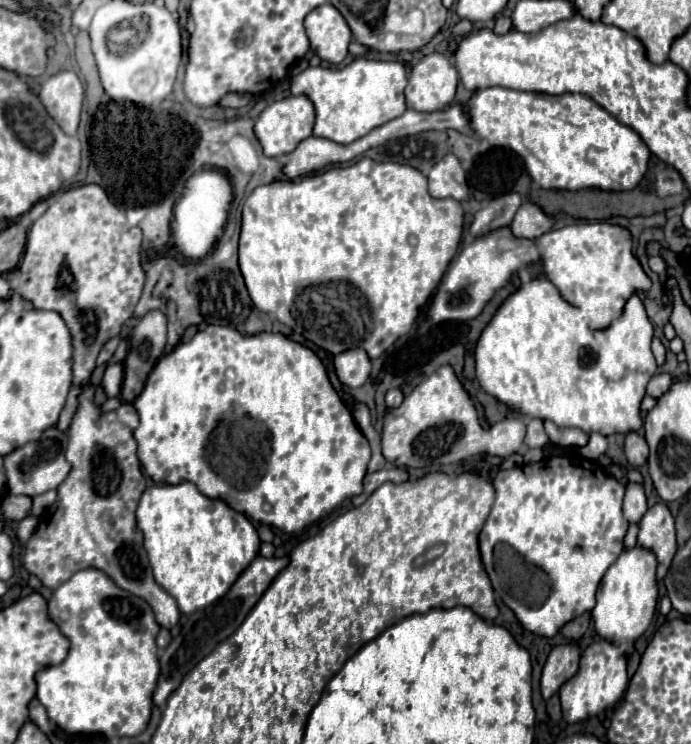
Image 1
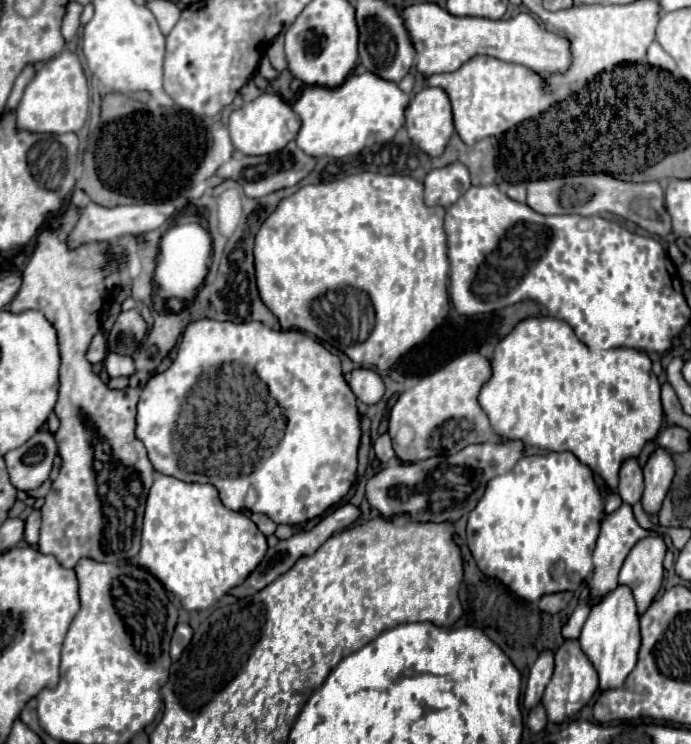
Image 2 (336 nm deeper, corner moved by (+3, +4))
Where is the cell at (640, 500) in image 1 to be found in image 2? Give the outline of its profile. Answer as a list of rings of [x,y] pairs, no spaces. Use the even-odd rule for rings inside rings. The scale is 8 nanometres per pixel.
[[[621,505],[617,511],[613,511],[611,515],[607,515],[607,519],[601,523],[601,531],[599,531],[599,537],[597,537],[597,545],[595,545],[595,553],[593,553],[593,571],[591,571],[591,577],[585,581],[587,583],[587,589],[589,589],[589,597],[587,597],[587,603],[593,607],[593,603],[597,603],[597,599],[601,599],[601,595],[607,595],[609,591],[613,591],[613,587],[617,587],[617,575],[619,575],[619,569],[625,561],[625,557],[629,555],[631,547],[649,535],[665,537],[664,534],[648,531],[639,527],[639,523],[635,521],[633,517],[633,511],[629,505]]]

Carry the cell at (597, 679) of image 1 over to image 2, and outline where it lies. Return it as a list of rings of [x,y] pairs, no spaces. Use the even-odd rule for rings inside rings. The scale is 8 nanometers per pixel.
[[[563,641],[563,645],[557,649],[555,653],[555,671],[553,677],[543,693],[543,707],[547,711],[547,719],[553,723],[563,723],[565,719],[573,717],[581,707],[585,707],[589,703],[589,699],[595,695],[597,691],[597,671],[593,669],[591,661],[587,659],[587,655],[581,651],[579,641]]]

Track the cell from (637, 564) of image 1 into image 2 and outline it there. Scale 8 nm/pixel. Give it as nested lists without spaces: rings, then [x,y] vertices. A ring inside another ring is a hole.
[[[619,585],[599,605],[595,605],[591,609],[591,613],[583,625],[579,643],[599,675],[599,689],[601,691],[617,689],[625,683],[627,675],[633,671],[633,667],[637,663],[637,651],[641,645],[639,615],[637,615],[635,599],[633,599],[629,587]]]

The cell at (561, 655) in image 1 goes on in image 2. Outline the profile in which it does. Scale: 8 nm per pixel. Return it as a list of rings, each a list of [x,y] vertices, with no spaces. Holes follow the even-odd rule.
[[[543,651],[539,655],[539,659],[535,661],[535,665],[531,667],[531,671],[529,671],[525,699],[523,699],[525,709],[531,709],[541,701],[543,691],[545,691],[549,679],[551,679],[551,675],[553,675],[553,653],[551,651]]]

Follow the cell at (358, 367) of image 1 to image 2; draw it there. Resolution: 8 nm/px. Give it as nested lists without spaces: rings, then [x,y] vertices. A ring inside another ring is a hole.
[[[355,369],[351,373],[349,387],[357,395],[357,399],[363,401],[365,405],[379,403],[383,393],[385,393],[385,385],[383,385],[381,377],[371,369]]]

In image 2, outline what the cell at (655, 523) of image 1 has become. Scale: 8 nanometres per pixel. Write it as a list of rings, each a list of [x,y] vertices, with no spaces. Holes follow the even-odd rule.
[[[661,537],[641,539],[629,551],[619,571],[619,585],[625,585],[633,591],[639,615],[647,611],[661,587],[665,549],[667,547]]]

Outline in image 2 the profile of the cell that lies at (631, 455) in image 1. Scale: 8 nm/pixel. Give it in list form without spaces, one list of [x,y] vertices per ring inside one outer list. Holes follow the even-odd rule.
[[[627,459],[619,473],[619,487],[617,493],[621,495],[623,503],[635,505],[641,499],[643,493],[643,471],[637,463],[637,459]]]

